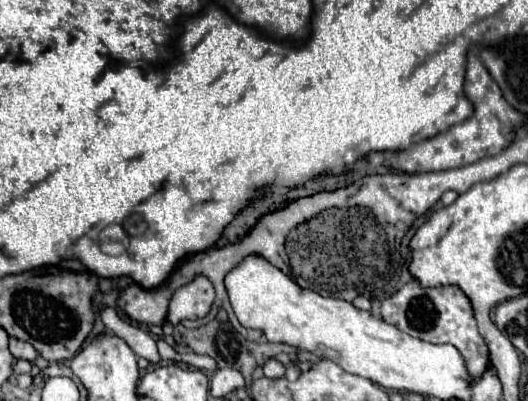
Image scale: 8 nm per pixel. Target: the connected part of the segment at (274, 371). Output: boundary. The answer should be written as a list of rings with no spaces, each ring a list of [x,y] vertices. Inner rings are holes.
[[[268,360],[264,364],[264,376],[268,376],[268,378],[280,378],[280,376],[284,376],[284,366],[280,362],[276,362],[276,360]]]

